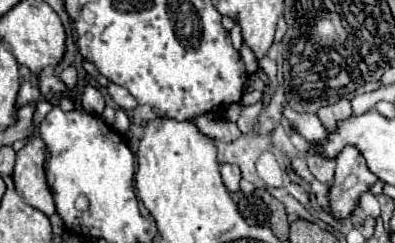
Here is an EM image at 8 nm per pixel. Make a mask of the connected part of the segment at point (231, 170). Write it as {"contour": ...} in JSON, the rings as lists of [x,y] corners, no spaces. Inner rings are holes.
{"contour":[[[221,164],[221,176],[223,176],[223,184],[229,192],[239,192],[241,170],[235,164]]]}

